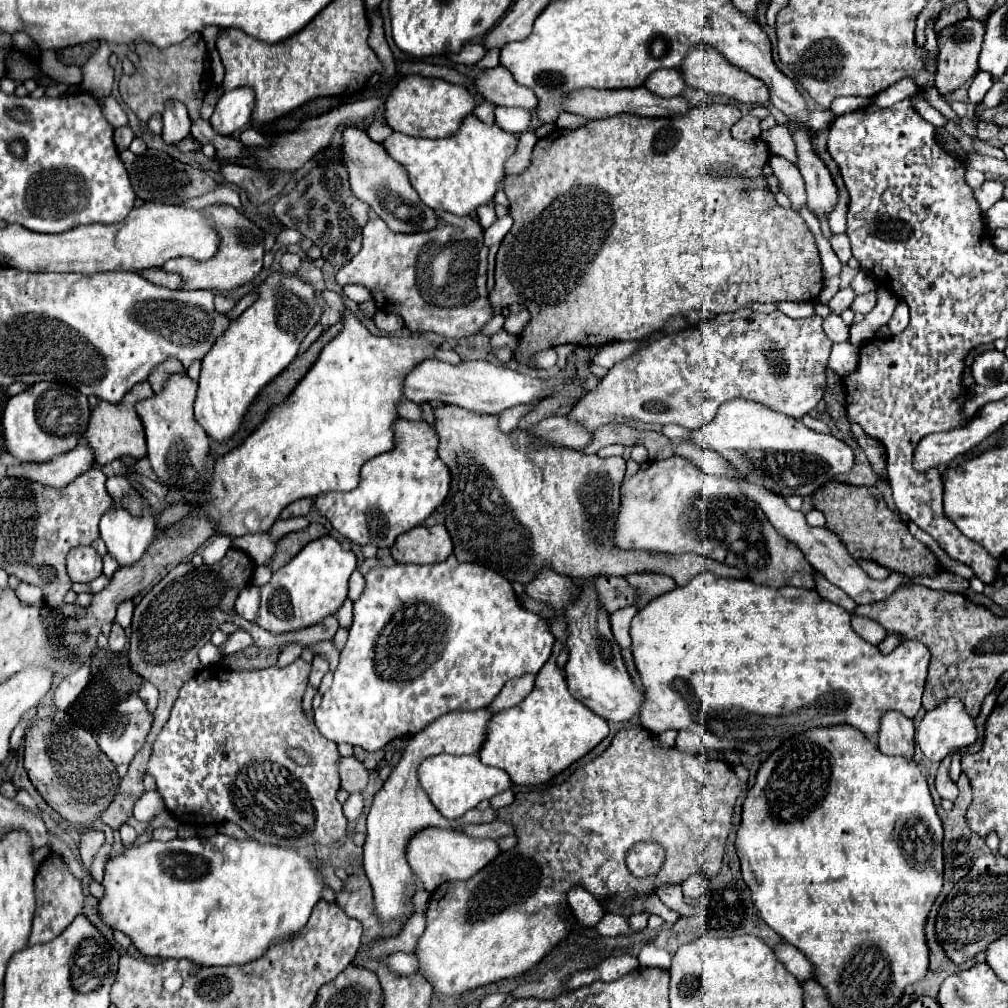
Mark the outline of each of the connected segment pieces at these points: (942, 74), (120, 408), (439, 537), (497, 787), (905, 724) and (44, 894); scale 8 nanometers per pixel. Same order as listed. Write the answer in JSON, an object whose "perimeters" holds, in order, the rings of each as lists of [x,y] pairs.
{"perimeters":[[[[972,17],[942,31],[942,35],[938,37],[938,68],[935,75],[935,86],[942,95],[948,95],[950,91],[966,85],[978,73],[978,55],[982,37],[984,37],[984,23]]],[[[148,381],[136,385],[132,389],[132,393],[128,393],[128,397],[120,403],[120,405],[108,405],[108,401],[98,401],[96,409],[92,411],[90,417],[90,425],[88,425],[88,433],[84,435],[86,443],[92,447],[94,455],[96,455],[96,463],[98,465],[106,465],[112,463],[114,459],[120,459],[124,455],[130,455],[134,459],[144,459],[146,457],[146,435],[142,429],[142,421],[136,415],[136,403],[142,399],[152,397],[152,389],[148,385]]],[[[434,525],[430,529],[416,527],[408,533],[402,533],[396,539],[396,547],[390,551],[398,563],[432,565],[446,561],[454,553],[454,543],[444,525]]],[[[432,755],[418,767],[418,781],[420,787],[430,797],[432,805],[446,817],[458,819],[466,811],[474,809],[480,801],[492,799],[494,795],[512,787],[508,773],[496,767],[486,767],[478,759],[478,755]]],[[[886,713],[880,723],[878,749],[884,755],[898,755],[912,761],[914,757],[914,721],[902,713]]],[[[50,855],[44,859],[44,863],[40,865],[38,873],[36,873],[36,913],[34,913],[34,921],[32,921],[32,935],[30,935],[30,945],[38,945],[38,943],[46,943],[52,941],[54,937],[58,937],[64,927],[68,923],[72,923],[72,919],[76,915],[82,913],[84,907],[84,891],[82,891],[82,881],[78,877],[74,877],[68,867],[64,865],[64,861],[56,855]]]]}

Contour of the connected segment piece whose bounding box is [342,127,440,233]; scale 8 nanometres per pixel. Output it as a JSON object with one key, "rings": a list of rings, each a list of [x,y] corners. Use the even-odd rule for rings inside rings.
{"rings":[[[348,127],[342,137],[344,145],[344,161],[350,175],[350,187],[354,195],[368,203],[370,209],[394,231],[394,233],[422,233],[432,231],[438,227],[440,219],[432,209],[428,209],[420,199],[418,193],[412,189],[408,181],[406,169],[402,169],[400,163],[396,163],[392,157],[388,157],[386,149],[382,145],[376,145],[368,139],[364,131],[358,127]]]}

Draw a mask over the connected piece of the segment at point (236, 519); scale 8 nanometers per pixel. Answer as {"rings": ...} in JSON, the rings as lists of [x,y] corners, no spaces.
{"rings":[[[344,311],[344,329],[338,337],[334,337],[320,353],[316,365],[308,371],[308,377],[304,381],[300,381],[300,385],[292,391],[292,397],[288,397],[288,401],[284,401],[282,405],[276,405],[274,409],[270,409],[266,421],[236,449],[232,449],[230,453],[226,453],[224,457],[220,457],[216,463],[214,463],[214,475],[212,475],[212,481],[210,485],[206,487],[206,493],[208,493],[208,501],[200,507],[192,507],[192,505],[172,505],[168,507],[162,515],[160,515],[160,525],[162,527],[174,527],[176,523],[180,523],[184,517],[188,517],[190,513],[194,515],[208,515],[212,517],[216,523],[218,523],[218,533],[224,533],[224,535],[230,535],[230,537],[238,537],[238,535],[246,535],[246,533],[264,533],[264,531],[270,531],[270,527],[274,525],[274,521],[278,519],[278,515],[282,513],[284,507],[288,507],[290,503],[298,501],[298,499],[304,499],[304,497],[310,497],[310,499],[316,499],[318,495],[322,493],[332,493],[332,491],[352,491],[358,481],[360,481],[360,467],[376,457],[376,455],[382,455],[382,453],[388,453],[390,449],[394,449],[396,441],[394,441],[394,423],[398,419],[398,403],[404,401],[404,379],[406,375],[422,361],[426,359],[436,359],[436,351],[440,349],[436,343],[424,339],[424,337],[388,337],[388,335],[372,335],[352,313]]]}

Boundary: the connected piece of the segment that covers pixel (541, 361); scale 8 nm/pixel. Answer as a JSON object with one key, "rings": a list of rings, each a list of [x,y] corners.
{"rings":[[[554,349],[544,351],[544,353],[536,355],[536,365],[538,365],[538,367],[542,367],[542,369],[550,369],[550,367],[554,367],[554,365],[556,365],[556,361],[558,361],[558,353],[556,353]]]}

